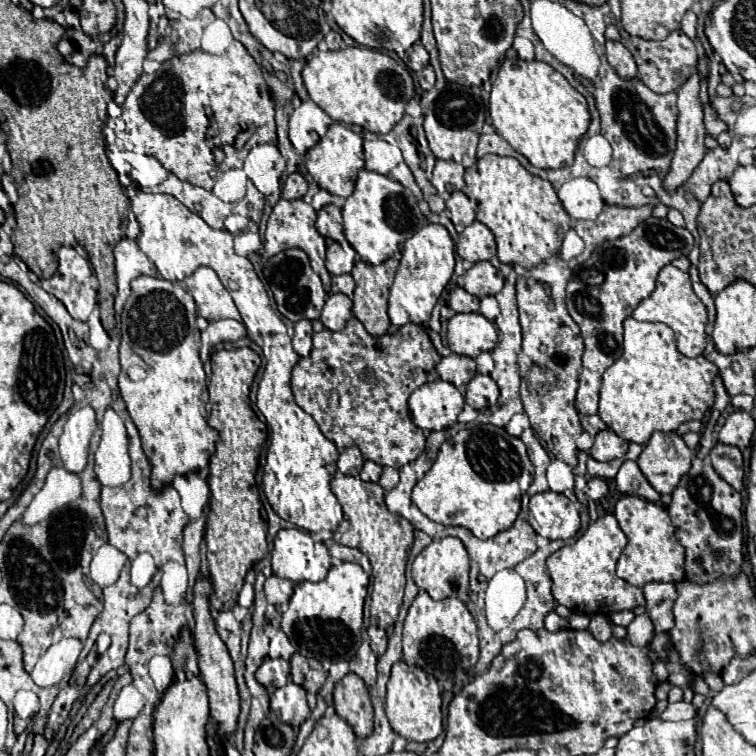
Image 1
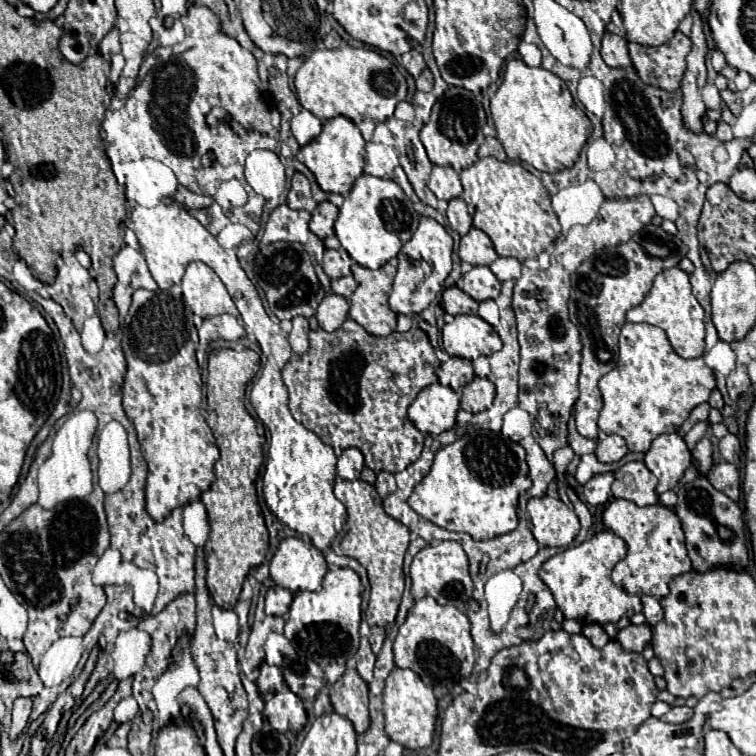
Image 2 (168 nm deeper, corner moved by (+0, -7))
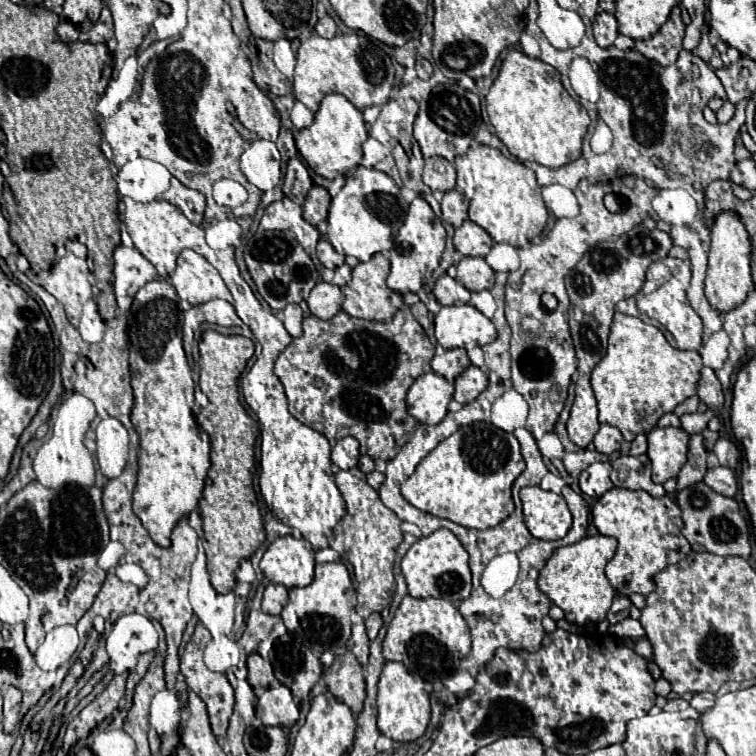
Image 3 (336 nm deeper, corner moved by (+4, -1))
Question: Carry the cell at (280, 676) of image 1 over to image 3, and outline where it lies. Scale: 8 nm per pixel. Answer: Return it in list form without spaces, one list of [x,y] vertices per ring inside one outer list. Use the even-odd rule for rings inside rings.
[[[258,653],[248,655],[248,683],[256,687],[256,683],[260,683],[260,679],[268,679],[268,675],[274,675],[272,665],[264,661]]]

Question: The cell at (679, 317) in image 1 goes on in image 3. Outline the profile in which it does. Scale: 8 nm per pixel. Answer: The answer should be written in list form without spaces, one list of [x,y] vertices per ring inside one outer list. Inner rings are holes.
[[[664,257],[650,265],[646,271],[644,287],[630,299],[624,299],[616,305],[616,311],[638,317],[645,323],[658,327],[667,341],[676,349],[698,351],[702,343],[702,319],[690,307],[686,299],[686,289],[690,285],[690,265],[682,259]]]

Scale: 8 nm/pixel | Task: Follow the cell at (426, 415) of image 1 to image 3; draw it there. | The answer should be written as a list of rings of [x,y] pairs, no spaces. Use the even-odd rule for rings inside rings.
[[[430,371],[420,375],[408,389],[408,413],[426,425],[436,425],[448,413],[448,403],[452,399],[454,385],[442,375]]]

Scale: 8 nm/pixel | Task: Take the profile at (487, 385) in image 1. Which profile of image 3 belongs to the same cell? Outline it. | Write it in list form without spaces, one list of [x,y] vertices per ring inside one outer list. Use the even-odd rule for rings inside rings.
[[[470,365],[462,375],[456,377],[456,391],[454,391],[454,399],[458,403],[470,403],[474,401],[488,385],[488,375],[484,371],[480,371],[478,367]]]

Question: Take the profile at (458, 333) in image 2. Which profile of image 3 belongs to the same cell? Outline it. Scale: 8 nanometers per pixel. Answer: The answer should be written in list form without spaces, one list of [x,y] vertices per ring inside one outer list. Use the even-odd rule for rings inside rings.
[[[468,303],[460,307],[442,307],[434,319],[434,325],[436,341],[444,349],[472,349],[476,345],[488,345],[496,339],[494,323]]]

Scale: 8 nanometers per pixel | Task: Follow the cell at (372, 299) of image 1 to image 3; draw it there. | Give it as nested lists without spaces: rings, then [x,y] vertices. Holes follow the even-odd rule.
[[[376,253],[368,263],[358,263],[352,269],[350,283],[346,283],[342,287],[342,291],[346,295],[346,299],[342,303],[342,309],[352,317],[374,319],[374,321],[390,321],[394,317],[394,313],[400,307],[404,307],[404,301],[402,301],[402,295],[398,295],[394,291],[388,291],[388,287],[386,287],[388,271],[390,271],[390,261],[382,253]]]

